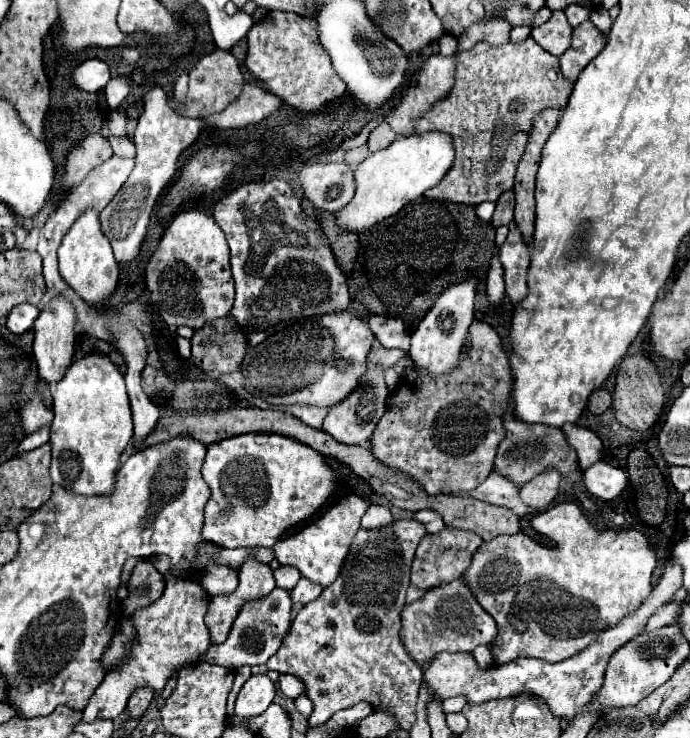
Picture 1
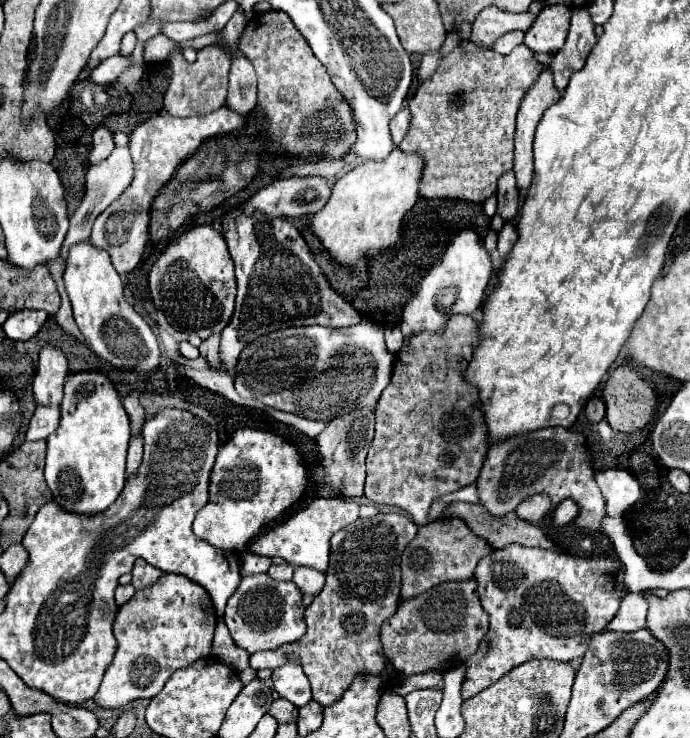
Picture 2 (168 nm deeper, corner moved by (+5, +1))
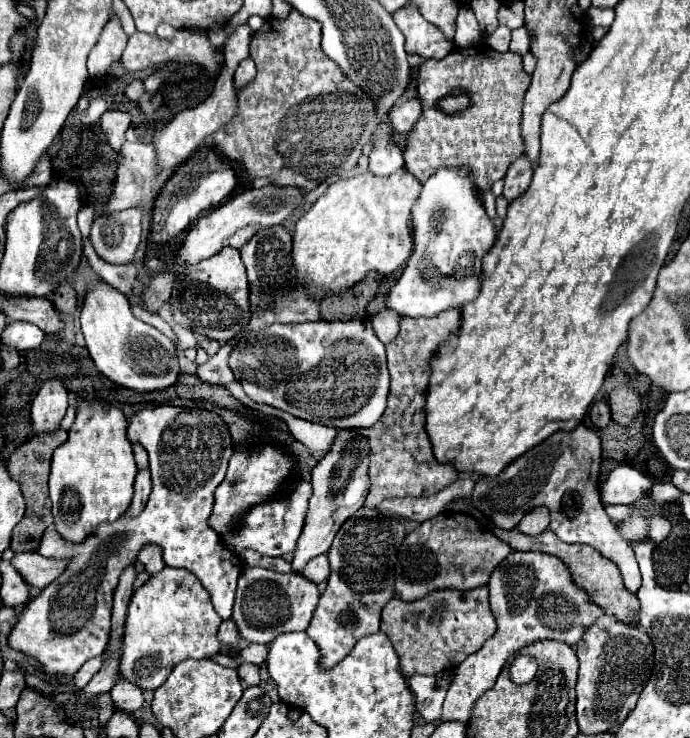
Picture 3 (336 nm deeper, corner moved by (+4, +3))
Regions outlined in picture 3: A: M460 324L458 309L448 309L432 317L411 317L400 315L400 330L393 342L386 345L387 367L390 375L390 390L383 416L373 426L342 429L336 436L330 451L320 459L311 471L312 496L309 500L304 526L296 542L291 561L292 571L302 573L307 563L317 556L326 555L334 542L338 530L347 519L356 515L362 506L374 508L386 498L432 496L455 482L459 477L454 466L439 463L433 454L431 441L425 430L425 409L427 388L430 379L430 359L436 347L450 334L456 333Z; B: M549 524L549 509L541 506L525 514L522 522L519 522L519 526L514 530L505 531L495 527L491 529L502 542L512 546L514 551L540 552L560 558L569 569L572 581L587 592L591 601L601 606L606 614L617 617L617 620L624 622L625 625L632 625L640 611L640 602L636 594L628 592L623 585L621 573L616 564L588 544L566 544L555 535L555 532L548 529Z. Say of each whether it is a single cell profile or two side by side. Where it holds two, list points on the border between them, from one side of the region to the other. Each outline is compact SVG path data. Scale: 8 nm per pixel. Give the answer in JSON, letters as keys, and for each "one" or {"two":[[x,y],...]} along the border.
{"A":{"two":[[355,430],[367,441],[368,446],[367,457],[370,486],[365,503]]},"B":{"two":[[515,529],[528,535],[536,535],[548,529]]}}

